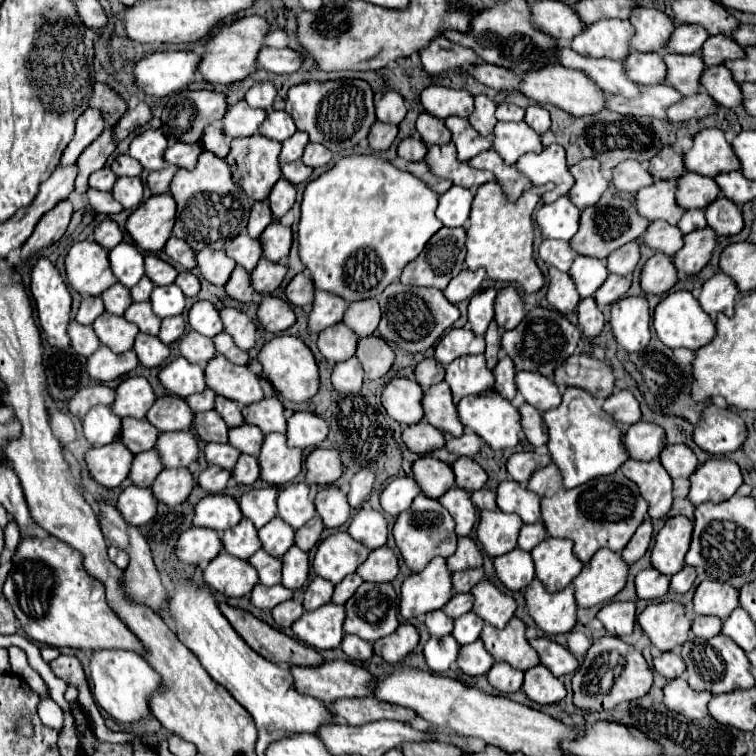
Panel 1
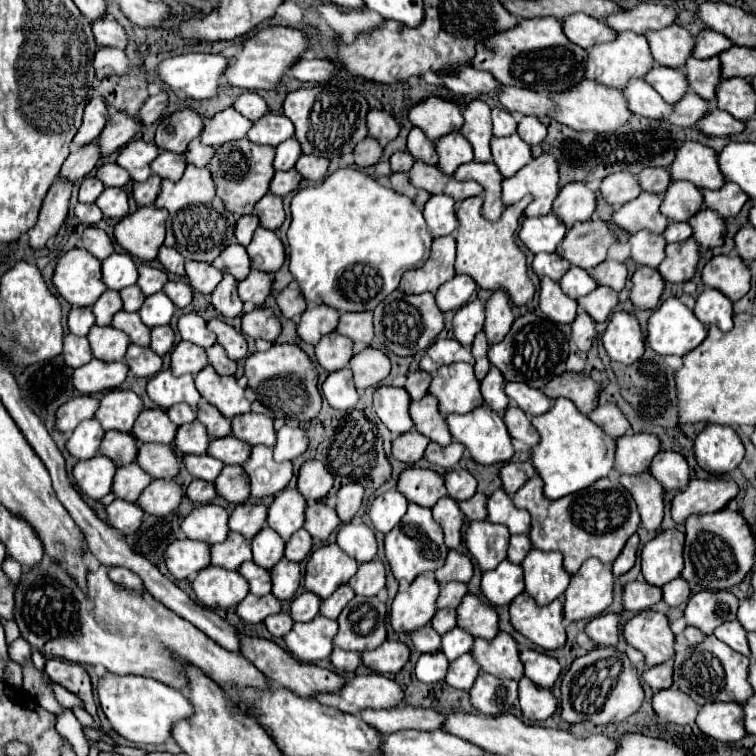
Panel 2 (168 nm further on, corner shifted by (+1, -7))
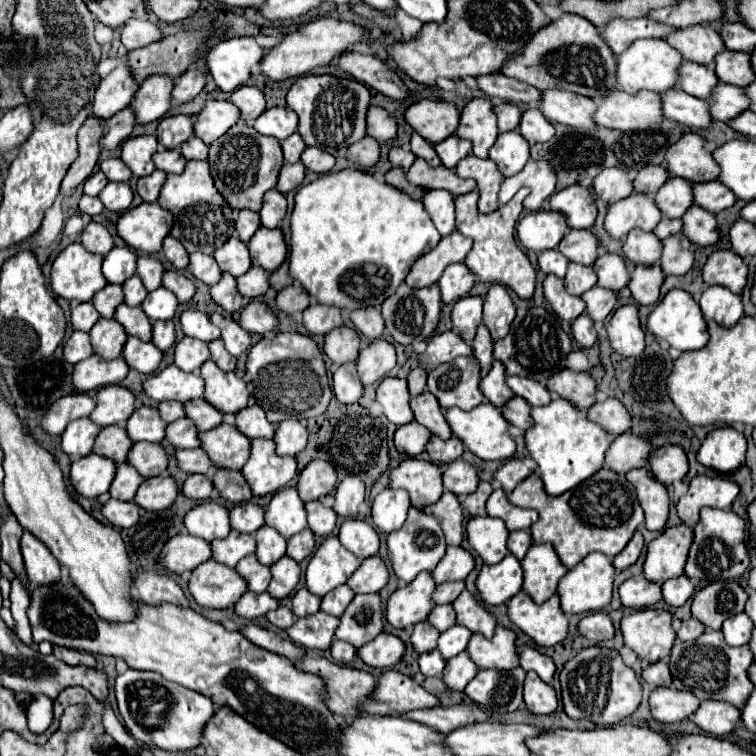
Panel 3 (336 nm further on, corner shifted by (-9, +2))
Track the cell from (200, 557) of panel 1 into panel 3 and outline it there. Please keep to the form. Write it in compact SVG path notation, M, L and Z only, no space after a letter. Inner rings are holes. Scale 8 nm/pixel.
M176 535L168 539L168 543L160 551L162 567L176 575L196 569L200 563L208 561L210 557L212 557L210 543L200 541L192 535Z

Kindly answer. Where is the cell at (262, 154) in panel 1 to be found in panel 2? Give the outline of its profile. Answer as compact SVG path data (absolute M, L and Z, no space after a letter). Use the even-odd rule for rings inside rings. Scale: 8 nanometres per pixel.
M242 138L238 142L228 142L220 148L216 148L214 160L210 162L210 172L218 186L218 196L222 198L226 210L240 214L240 216L254 212L256 202L270 188L270 182L274 176L272 162L274 162L274 148L254 144L248 138Z

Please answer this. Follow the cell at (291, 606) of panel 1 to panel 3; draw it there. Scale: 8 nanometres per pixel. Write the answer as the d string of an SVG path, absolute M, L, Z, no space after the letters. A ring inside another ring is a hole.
M278 607L276 611L270 611L268 615L268 621L280 629L288 629L292 623L294 623L294 615L288 607Z

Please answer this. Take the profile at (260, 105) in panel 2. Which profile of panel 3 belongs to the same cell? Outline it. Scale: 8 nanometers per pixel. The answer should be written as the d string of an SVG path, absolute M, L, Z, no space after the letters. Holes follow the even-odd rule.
M252 85L238 87L236 91L230 93L228 101L238 107L242 121L254 121L266 109L266 101L264 101L262 91Z

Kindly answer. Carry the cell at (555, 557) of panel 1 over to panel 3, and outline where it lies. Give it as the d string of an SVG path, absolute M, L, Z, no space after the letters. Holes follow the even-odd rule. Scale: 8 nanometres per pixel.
M532 545L520 563L524 569L522 589L538 605L556 593L560 577L566 575L552 545Z

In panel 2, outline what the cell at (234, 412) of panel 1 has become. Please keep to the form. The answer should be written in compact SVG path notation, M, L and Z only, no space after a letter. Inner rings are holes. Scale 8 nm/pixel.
M200 400L196 410L198 410L198 420L206 426L208 434L212 438L222 438L232 432L232 422L228 418L224 418L212 404Z

